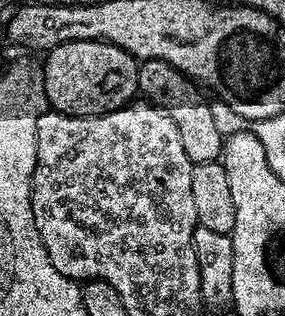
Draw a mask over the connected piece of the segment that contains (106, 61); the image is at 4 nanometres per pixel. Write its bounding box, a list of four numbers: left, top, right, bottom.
[44,41,138,115]

